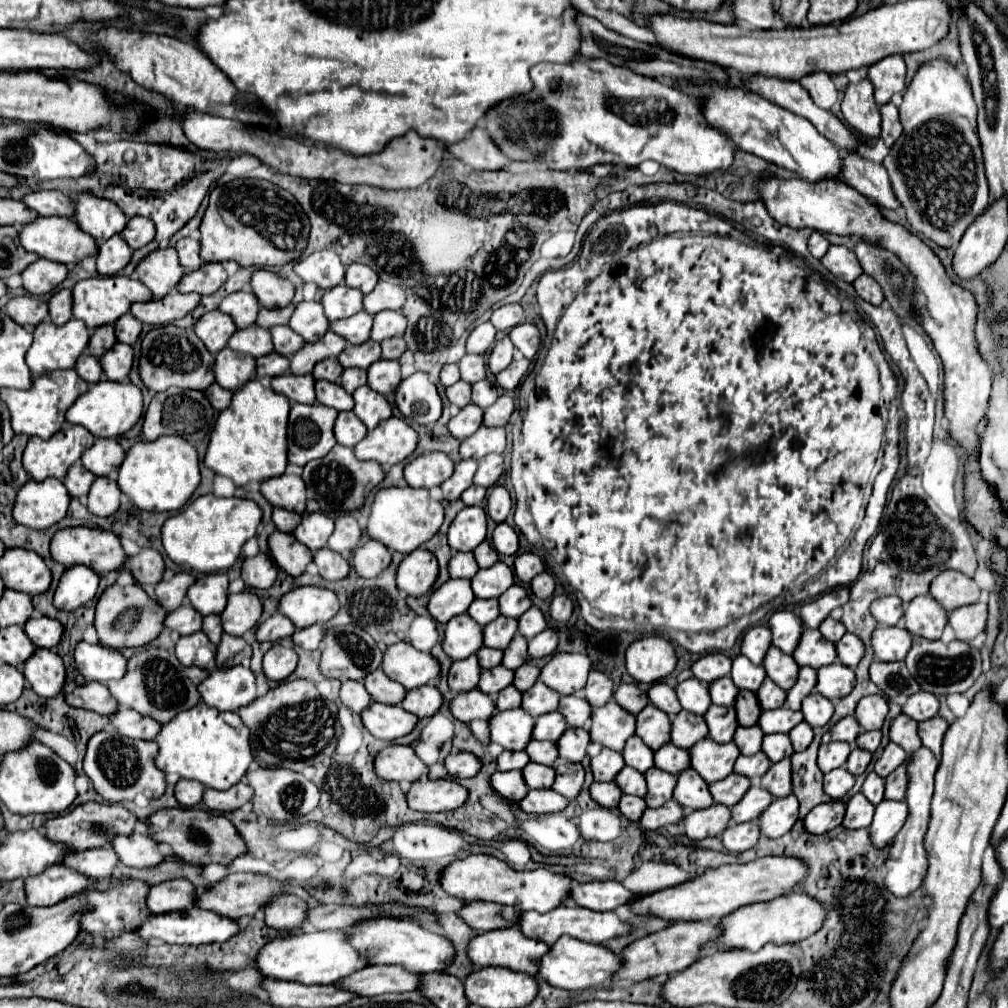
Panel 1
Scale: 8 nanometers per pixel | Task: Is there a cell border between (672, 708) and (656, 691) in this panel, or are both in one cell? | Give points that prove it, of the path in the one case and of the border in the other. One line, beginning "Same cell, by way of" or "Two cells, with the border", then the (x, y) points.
Same cell, by way of (663, 702)

